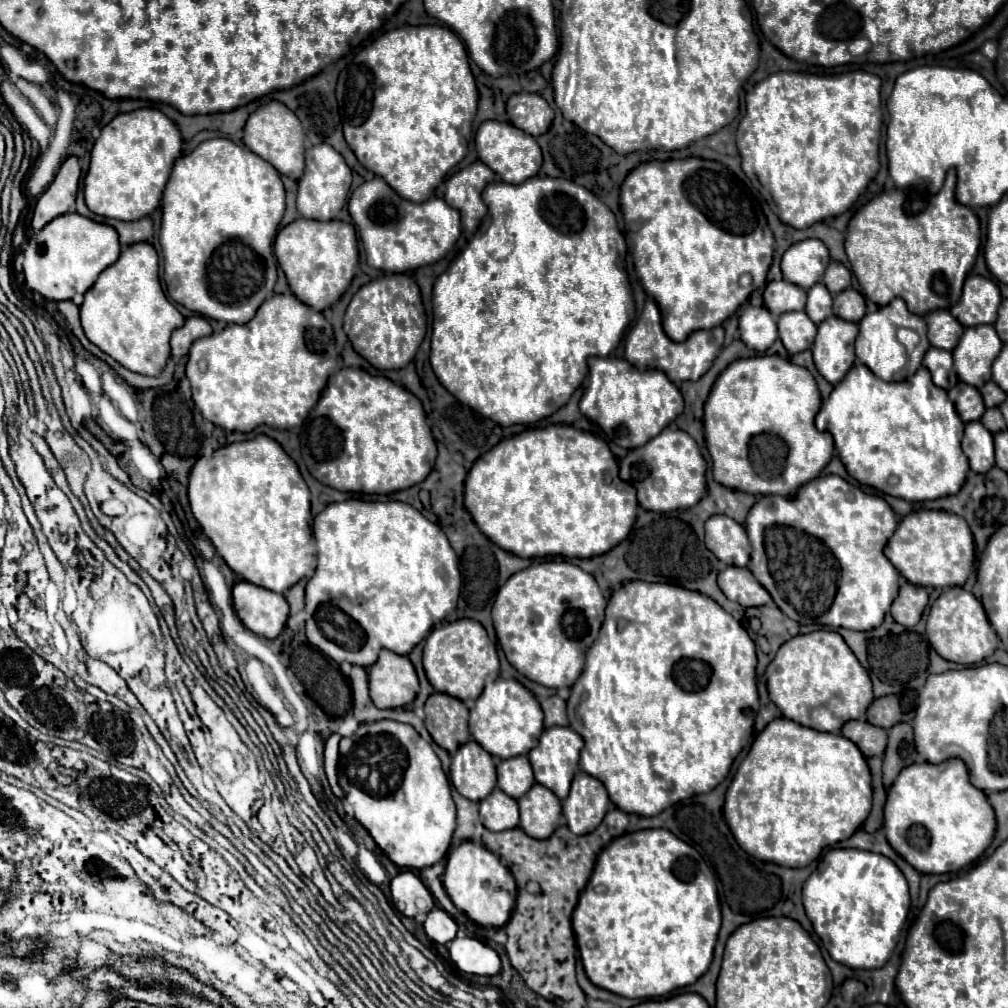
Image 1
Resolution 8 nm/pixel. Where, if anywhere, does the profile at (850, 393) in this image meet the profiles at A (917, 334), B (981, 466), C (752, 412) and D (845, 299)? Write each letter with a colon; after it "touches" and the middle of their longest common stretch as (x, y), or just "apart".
A: touches (884, 379)
B: touches (963, 450)
C: touches (824, 431)
D: apart

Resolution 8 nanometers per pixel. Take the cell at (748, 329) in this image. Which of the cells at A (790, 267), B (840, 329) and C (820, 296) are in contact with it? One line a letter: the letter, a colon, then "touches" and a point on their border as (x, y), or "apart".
A: apart
B: apart
C: apart

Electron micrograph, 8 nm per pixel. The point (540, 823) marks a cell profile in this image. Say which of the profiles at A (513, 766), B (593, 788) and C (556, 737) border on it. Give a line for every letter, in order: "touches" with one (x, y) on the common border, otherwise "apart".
A: touches (526, 791)
B: touches (562, 810)
C: touches (549, 789)

